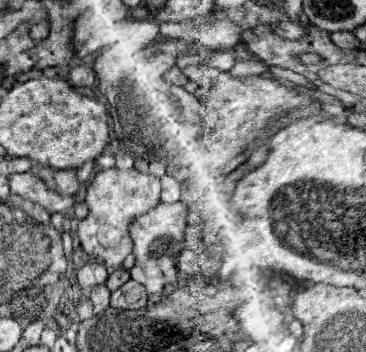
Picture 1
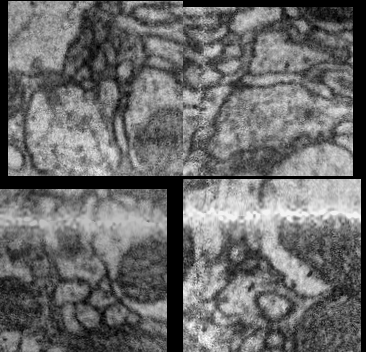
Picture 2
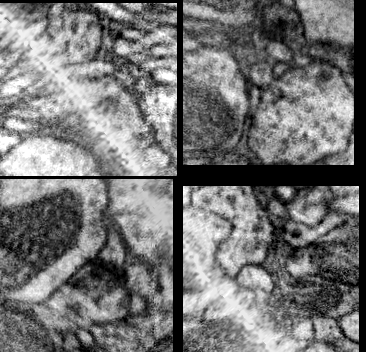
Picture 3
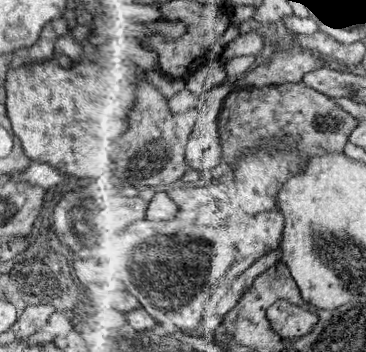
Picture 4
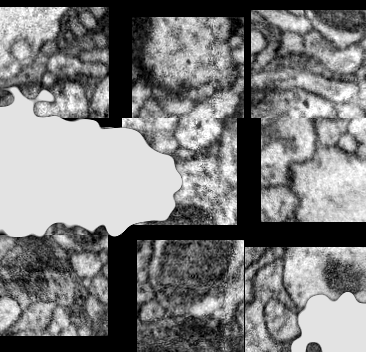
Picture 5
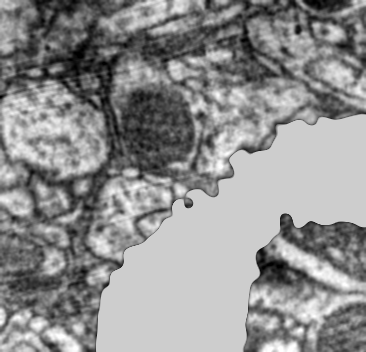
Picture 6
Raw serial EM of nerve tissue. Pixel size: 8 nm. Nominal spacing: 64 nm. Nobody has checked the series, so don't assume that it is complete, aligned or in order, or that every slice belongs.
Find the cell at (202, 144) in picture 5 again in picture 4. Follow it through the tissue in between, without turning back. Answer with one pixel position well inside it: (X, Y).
(202, 149)

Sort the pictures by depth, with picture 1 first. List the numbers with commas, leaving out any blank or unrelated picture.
1, 6, 3, 2, 4, 5

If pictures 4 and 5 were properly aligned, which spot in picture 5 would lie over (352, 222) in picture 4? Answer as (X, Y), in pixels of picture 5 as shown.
(352, 206)

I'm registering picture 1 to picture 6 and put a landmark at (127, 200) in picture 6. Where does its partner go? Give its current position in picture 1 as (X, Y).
(117, 194)

